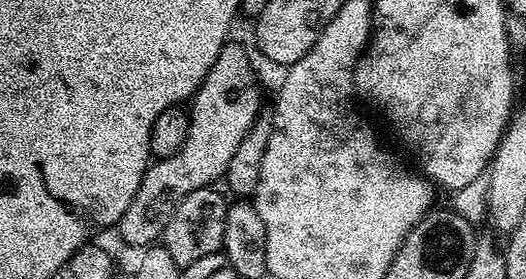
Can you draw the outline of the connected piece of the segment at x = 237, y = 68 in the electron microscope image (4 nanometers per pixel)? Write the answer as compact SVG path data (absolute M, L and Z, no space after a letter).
M226 41L223 49L219 49L219 57L215 57L215 65L211 65L211 73L207 73L203 85L191 100L191 106L188 108L187 141L183 141L183 145L174 155L150 162L143 181L139 181L139 189L135 189L135 197L131 197L131 205L127 205L127 213L123 213L119 224L121 239L127 246L137 247L136 249L154 246L164 236L167 221L171 221L179 201L183 201L187 193L195 193L195 189L211 187L218 181L224 180L227 165L231 165L231 157L235 157L235 149L239 149L239 141L247 137L251 125L261 114L263 110L261 87L257 84L253 63L249 60L244 45L233 42Z

